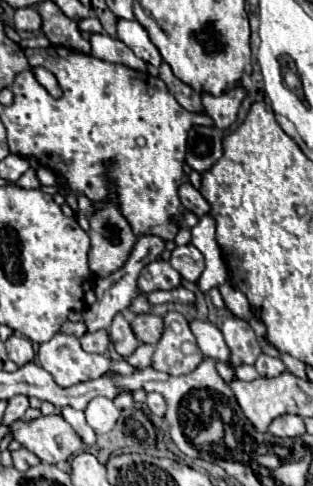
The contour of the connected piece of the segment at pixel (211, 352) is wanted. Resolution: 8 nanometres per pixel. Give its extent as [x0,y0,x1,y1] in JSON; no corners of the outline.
[190,320,230,362]

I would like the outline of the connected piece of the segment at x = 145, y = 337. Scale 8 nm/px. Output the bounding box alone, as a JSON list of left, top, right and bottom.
[132,314,164,344]

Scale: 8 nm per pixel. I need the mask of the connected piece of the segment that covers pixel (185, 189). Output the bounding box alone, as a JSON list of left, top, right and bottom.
[180,182,210,218]

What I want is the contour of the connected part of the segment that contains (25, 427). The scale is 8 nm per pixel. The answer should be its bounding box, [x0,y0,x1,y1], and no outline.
[10,414,86,464]

